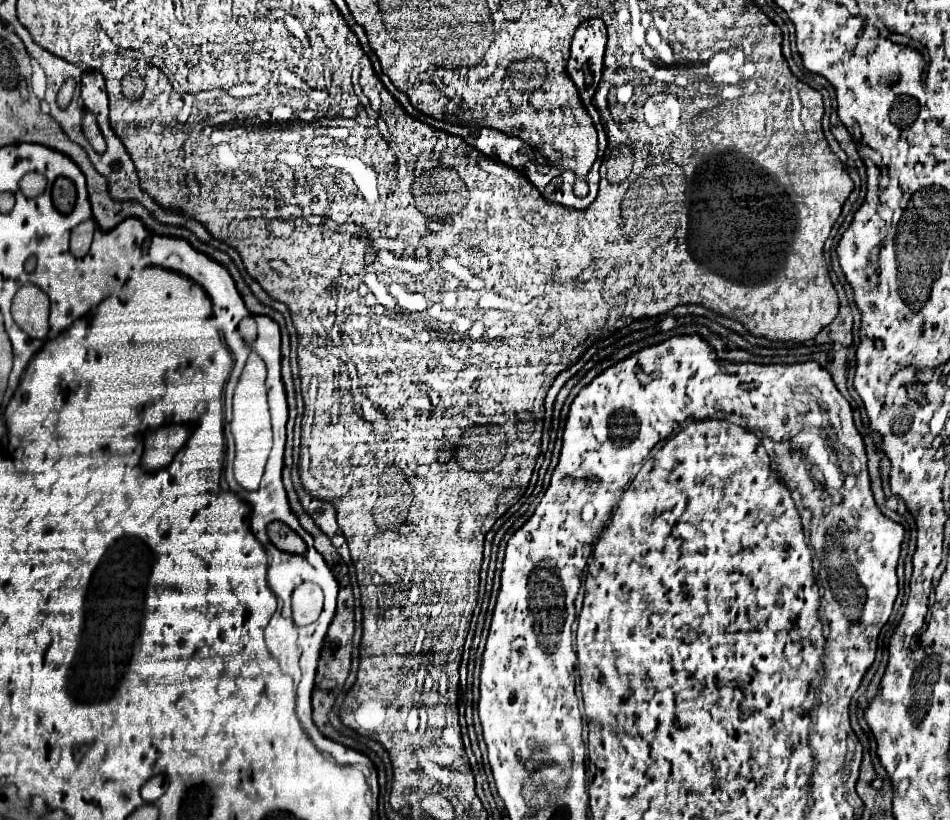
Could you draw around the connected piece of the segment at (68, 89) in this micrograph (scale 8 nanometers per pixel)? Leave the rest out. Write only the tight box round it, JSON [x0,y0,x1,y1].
[56,79,74,107]

